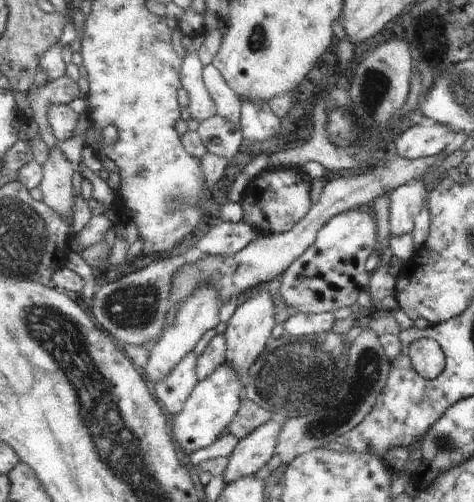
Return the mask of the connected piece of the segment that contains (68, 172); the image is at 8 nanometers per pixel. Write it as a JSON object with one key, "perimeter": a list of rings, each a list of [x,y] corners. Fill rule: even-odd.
{"perimeter":[[[60,143],[50,149],[47,162],[42,165],[42,179],[38,188],[43,196],[41,202],[72,225],[75,215],[72,187],[75,165],[64,157],[59,146]]]}

